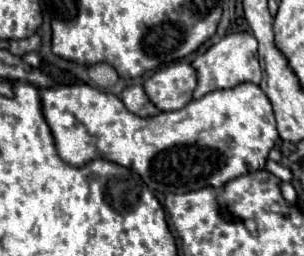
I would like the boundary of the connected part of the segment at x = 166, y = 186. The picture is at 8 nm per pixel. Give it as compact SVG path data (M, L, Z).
M57 84L53 88L39 88L39 94L41 94L41 110L53 132L61 160L81 168L91 160L103 158L119 166L131 168L143 178L143 182L153 192L163 192L163 194L191 192L191 188L205 188L205 186L219 188L227 180L233 180L235 176L261 170L265 166L269 150L275 148L275 138L279 134L275 128L271 102L257 84L241 84L231 90L215 90L199 100L189 102L181 110L161 112L153 118L139 118L127 112L125 104L115 94L103 92L89 84L79 84L79 86Z

